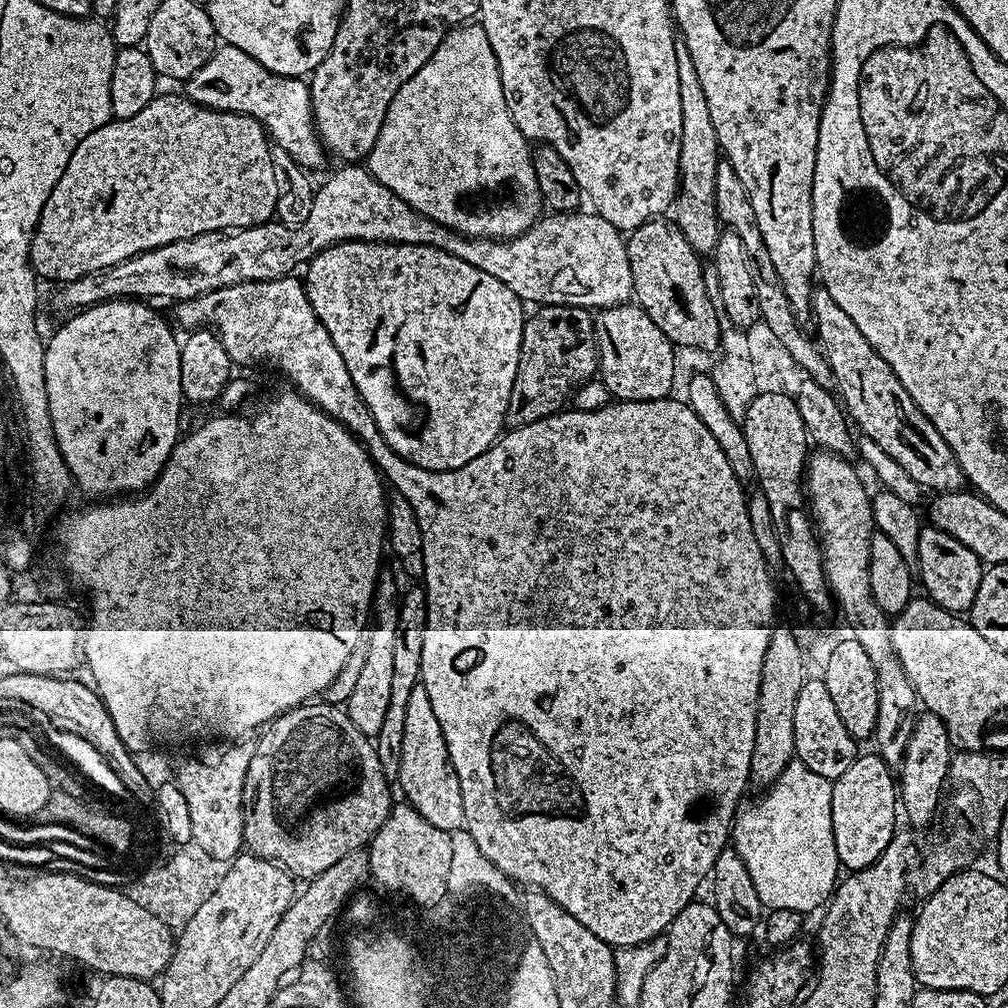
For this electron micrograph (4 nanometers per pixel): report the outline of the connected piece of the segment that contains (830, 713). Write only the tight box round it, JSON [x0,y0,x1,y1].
[794,678,858,781]

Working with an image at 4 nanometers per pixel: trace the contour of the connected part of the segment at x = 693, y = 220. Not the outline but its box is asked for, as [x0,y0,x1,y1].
[674,38,722,254]

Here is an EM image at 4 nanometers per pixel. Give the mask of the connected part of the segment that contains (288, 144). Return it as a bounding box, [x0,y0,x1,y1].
[186,43,326,170]

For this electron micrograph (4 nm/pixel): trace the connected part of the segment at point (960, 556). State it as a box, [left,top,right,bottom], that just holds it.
[918,526,985,614]

